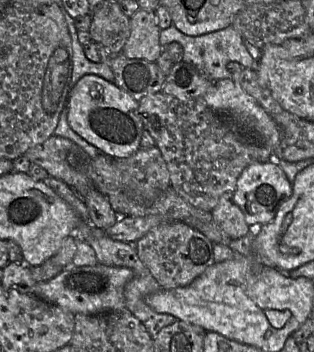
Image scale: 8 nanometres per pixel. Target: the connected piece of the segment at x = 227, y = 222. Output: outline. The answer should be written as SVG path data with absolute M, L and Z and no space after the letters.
M234 192L224 193L211 213L214 222L231 240L243 239L249 235L250 226L234 202Z

